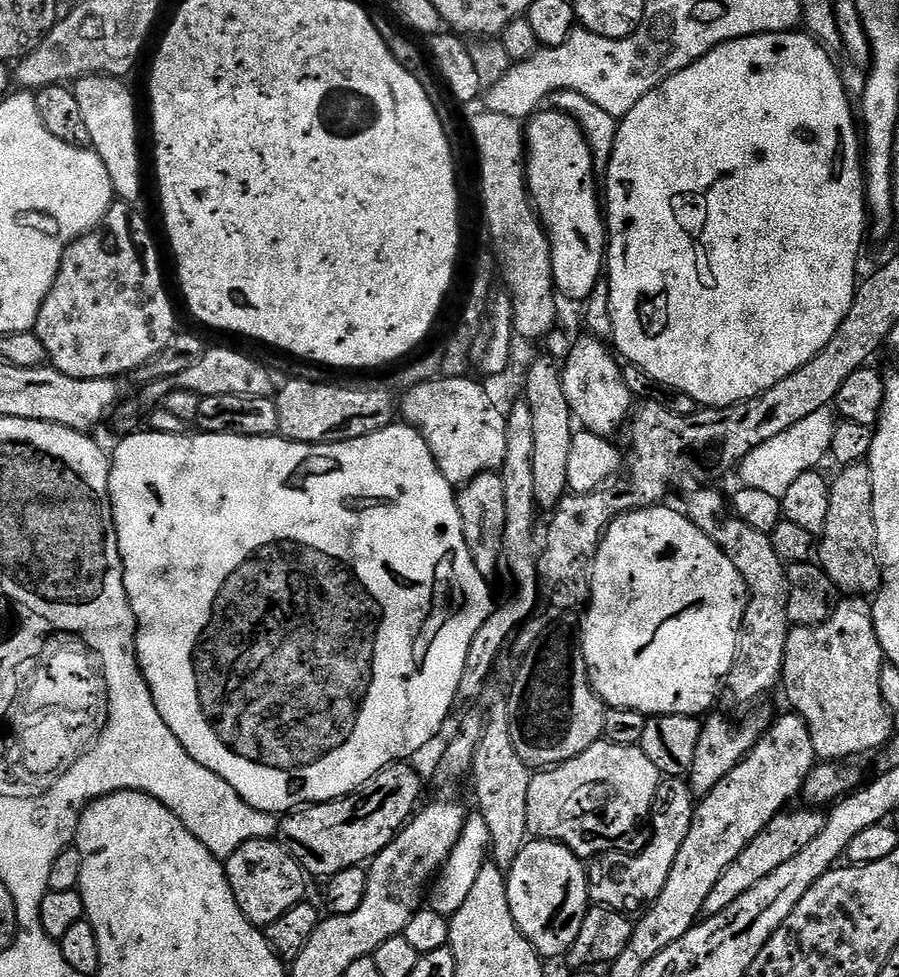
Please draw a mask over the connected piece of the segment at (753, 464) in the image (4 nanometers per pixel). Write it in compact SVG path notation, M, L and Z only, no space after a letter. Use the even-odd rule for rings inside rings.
M831 407L822 410L814 410L814 414L802 418L802 422L794 422L790 430L782 430L778 438L770 438L770 442L762 442L738 465L740 472L740 484L746 488L763 490L765 494L774 494L782 497L786 490L790 490L791 484L802 474L811 472L821 467L824 456L832 451L832 438L838 420Z

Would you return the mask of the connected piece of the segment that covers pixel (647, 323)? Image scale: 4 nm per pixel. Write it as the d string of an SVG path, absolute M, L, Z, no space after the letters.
M804 30L763 32L753 36L727 40L718 46L714 46L714 50L710 50L710 54L698 58L698 62L678 70L673 76L666 78L658 86L654 86L654 90L650 90L650 94L642 97L638 102L638 106L634 106L634 110L630 110L630 114L626 114L619 121L612 157L609 158L606 169L606 176L608 176L608 196L606 192L606 231L608 234L606 279L609 286L609 310L613 322L610 340L615 351L627 363L646 370L646 374L650 374L650 378L654 378L659 384L678 390L682 394L690 394L690 398L694 398L697 406L729 408L743 400L761 396L766 390L770 390L770 386L778 386L778 382L782 382L782 378L786 378L790 374L794 374L794 370L806 366L806 362L810 362L815 358L824 349L826 342L830 342L830 338L834 338L838 326L842 326L842 322L854 302L854 294L858 283L856 263L860 260L860 247L864 244L864 236L866 240L866 225L869 223L868 209L864 202L862 140L858 135L858 120L854 115L853 101L852 104L848 101L848 92L844 89L844 80L840 77L840 72L836 69L832 56L833 53L829 49L821 46L813 36L809 36L807 31Z

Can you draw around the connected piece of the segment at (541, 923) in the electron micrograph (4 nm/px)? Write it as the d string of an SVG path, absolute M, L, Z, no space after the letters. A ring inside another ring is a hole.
M532 838L514 858L506 875L508 877L510 914L514 914L514 922L518 926L518 930L533 944L541 957L563 957L570 950L574 938L578 938L578 930L582 930L582 918L586 918L590 907L588 874L581 857L575 856L565 844L556 844L553 840Z

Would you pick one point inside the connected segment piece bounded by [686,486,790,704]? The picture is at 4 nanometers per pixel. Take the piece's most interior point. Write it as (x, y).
(759, 667)

